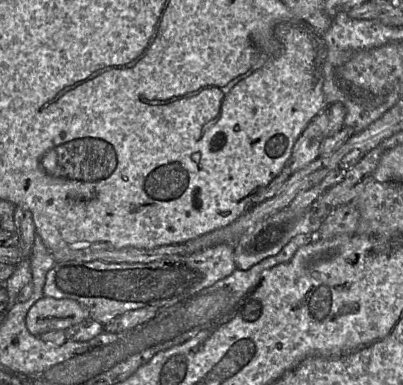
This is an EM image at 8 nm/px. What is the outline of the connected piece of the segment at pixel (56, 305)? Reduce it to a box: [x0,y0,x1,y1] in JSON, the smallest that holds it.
[26,297,89,336]

